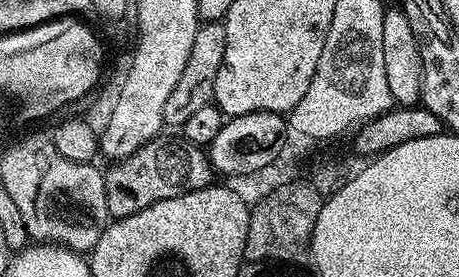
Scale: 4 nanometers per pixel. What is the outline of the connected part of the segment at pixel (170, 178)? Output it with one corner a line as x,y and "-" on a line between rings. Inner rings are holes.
184,139
149,140
125,159
118,159
113,169
105,172
107,210
110,217
130,216
155,202
182,196
214,183
215,173
204,147
190,144

